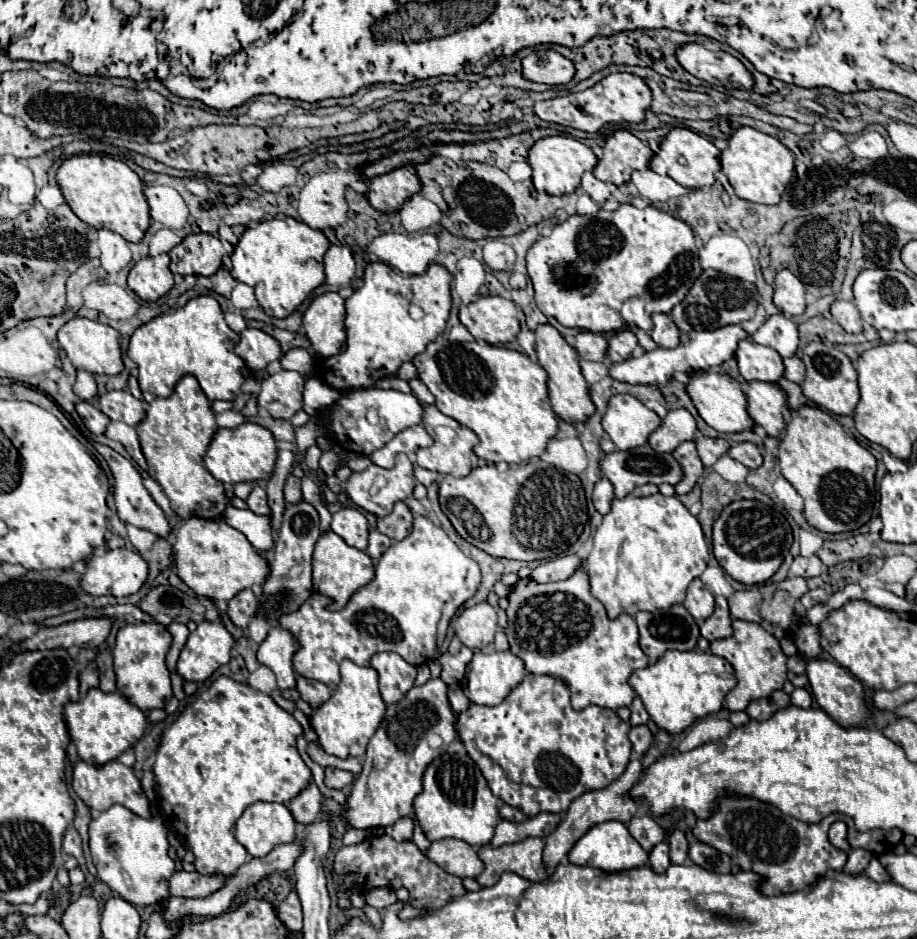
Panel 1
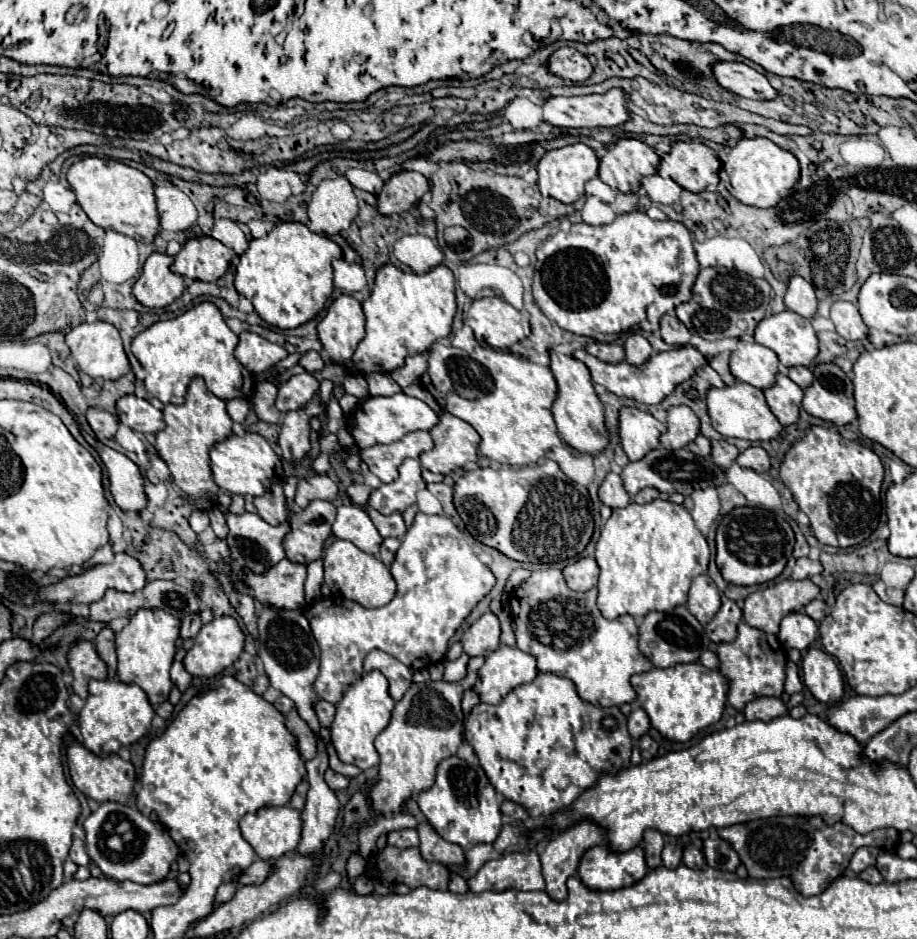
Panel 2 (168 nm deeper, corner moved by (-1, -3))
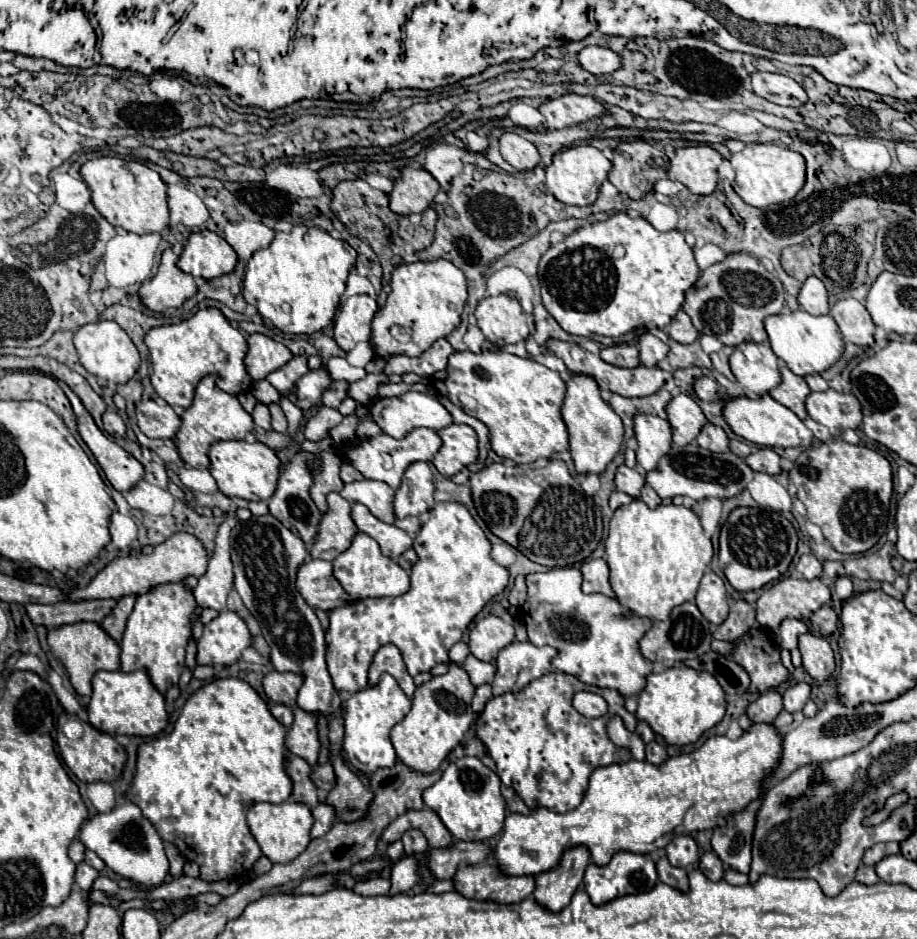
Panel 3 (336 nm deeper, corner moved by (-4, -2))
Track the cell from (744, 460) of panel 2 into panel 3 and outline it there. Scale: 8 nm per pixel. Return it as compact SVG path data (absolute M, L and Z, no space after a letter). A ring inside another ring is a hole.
M757 448L745 458L747 466L751 466L753 472L767 472L767 474L779 474L779 456L775 454L773 448Z

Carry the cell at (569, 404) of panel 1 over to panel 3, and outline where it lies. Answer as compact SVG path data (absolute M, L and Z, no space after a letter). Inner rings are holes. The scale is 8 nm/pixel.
M571 374L567 382L567 396L561 406L561 416L569 432L569 452L575 462L577 472L595 472L601 474L613 456L619 452L623 442L623 422L613 412L613 408L601 398L599 386L593 376L587 374Z

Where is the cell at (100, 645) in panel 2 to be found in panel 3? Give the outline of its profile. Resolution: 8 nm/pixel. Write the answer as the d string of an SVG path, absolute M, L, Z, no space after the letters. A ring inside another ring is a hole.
M135 594L119 598L117 606L113 608L113 612L101 622L103 630L105 630L115 642L121 642L121 636L123 636L123 632L125 632L125 624L127 624L127 618L129 618L131 610L133 610L135 598L137 598Z

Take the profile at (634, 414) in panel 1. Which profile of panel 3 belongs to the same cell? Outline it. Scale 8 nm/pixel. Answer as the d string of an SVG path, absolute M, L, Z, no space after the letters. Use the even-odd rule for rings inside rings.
M637 414L633 424L637 440L637 464L643 470L653 470L657 460L671 448L671 424L653 414Z

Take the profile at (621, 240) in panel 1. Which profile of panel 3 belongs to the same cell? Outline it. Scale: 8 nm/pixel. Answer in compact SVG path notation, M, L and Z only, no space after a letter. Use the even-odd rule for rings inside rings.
M617 212L605 222L595 222L571 232L565 240L553 244L539 262L539 284L545 310L575 336L617 338L635 328L665 328L683 304L685 292L697 282L699 266L693 248L685 242L681 230L659 232L645 218L631 218Z

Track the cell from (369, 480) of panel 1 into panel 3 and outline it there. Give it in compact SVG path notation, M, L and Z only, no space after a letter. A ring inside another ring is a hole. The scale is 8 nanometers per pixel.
M413 462L405 474L399 490L393 498L393 510L397 518L423 516L433 508L435 482L427 462Z

